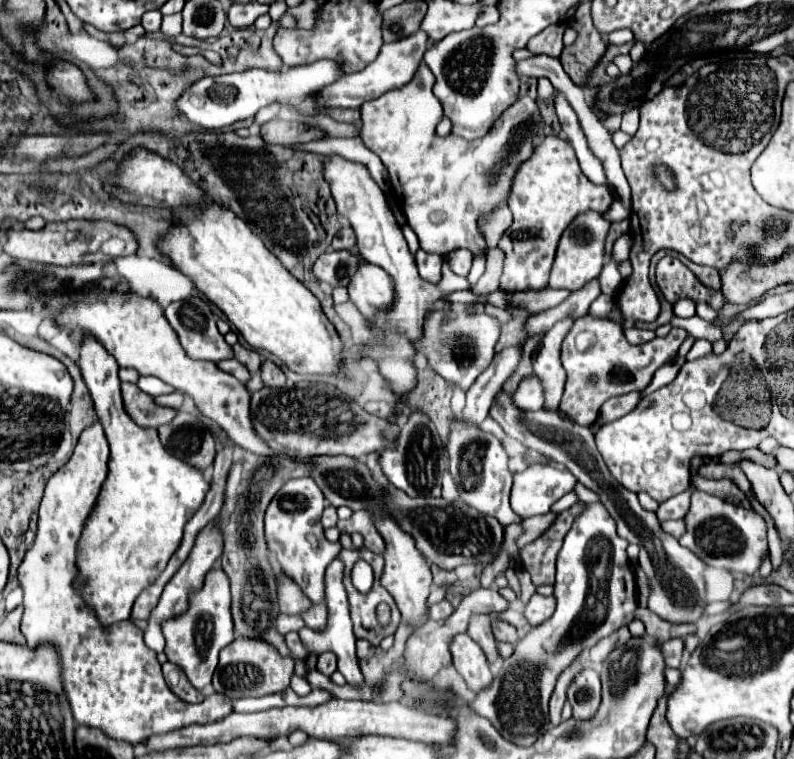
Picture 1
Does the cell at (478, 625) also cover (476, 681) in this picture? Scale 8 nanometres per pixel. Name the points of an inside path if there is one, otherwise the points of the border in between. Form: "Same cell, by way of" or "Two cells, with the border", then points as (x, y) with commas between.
Two cells, with the border (466, 632), (473, 641), (480, 645), (480, 648), (483, 649), (492, 664)

